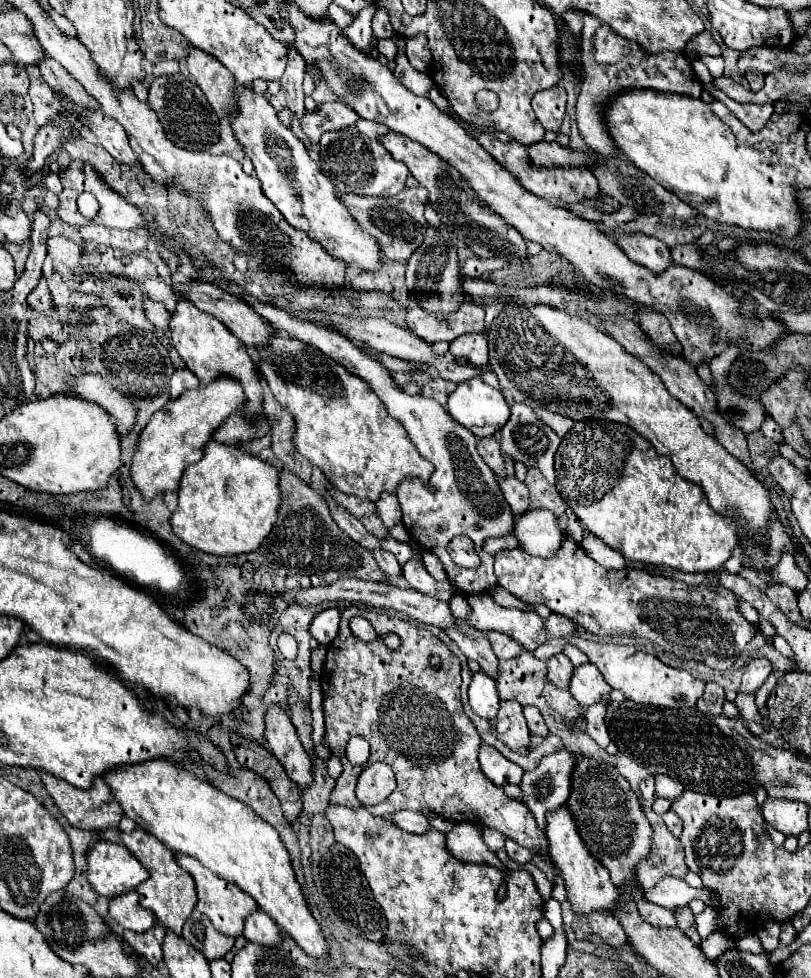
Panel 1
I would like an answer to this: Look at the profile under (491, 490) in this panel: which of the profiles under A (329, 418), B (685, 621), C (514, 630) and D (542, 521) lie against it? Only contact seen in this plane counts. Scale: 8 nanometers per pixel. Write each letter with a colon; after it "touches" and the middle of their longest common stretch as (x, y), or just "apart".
A: touches (379, 401)
B: touches (493, 570)
C: touches (477, 593)
D: touches (512, 524)

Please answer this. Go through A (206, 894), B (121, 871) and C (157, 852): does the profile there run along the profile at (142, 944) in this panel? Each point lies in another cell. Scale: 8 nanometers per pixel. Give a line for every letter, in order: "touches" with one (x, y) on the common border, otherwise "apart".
A: apart
B: apart
C: touches (162, 925)

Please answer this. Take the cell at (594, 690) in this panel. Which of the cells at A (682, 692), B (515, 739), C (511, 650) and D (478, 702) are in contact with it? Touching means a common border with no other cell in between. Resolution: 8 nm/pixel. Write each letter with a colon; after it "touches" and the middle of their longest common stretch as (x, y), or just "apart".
A: touches (601, 674)
B: apart
C: apart
D: apart

